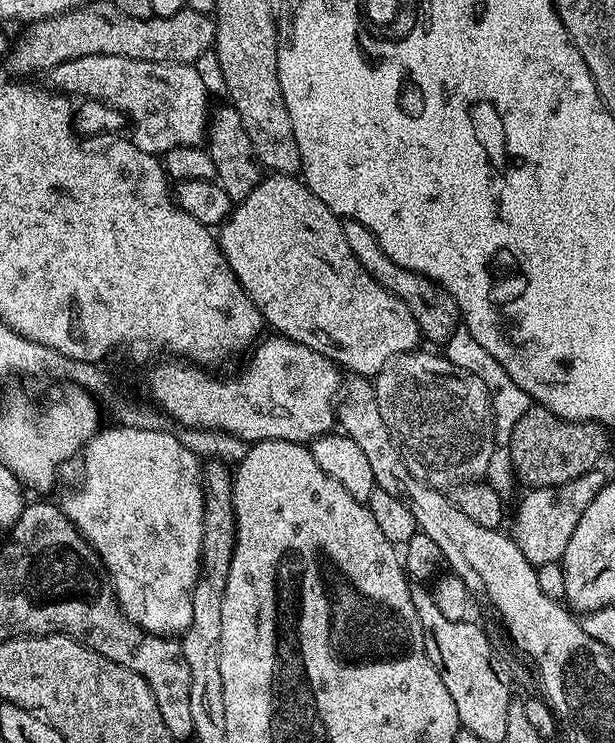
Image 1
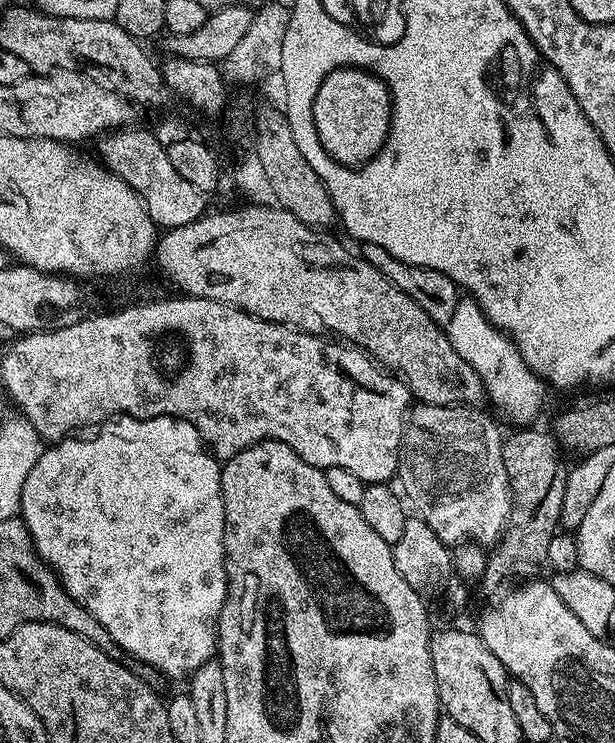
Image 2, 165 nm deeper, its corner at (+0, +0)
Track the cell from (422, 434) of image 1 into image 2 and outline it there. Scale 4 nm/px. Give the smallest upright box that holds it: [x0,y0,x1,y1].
[398,403,512,546]

